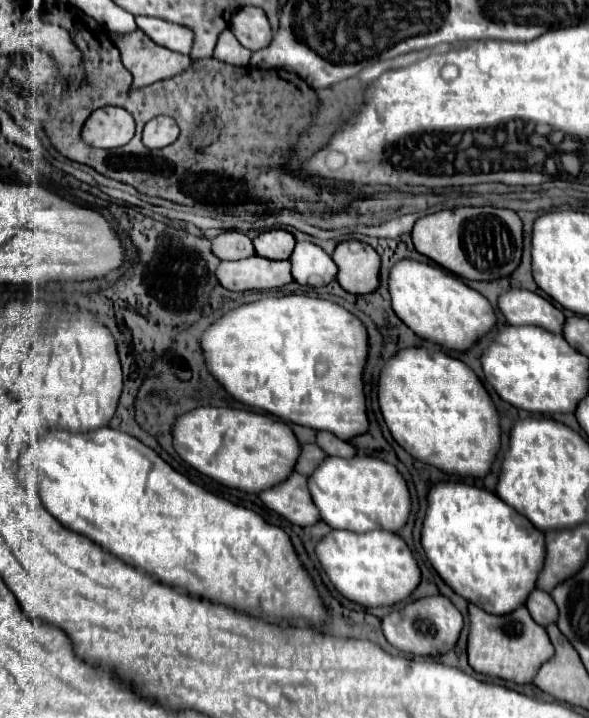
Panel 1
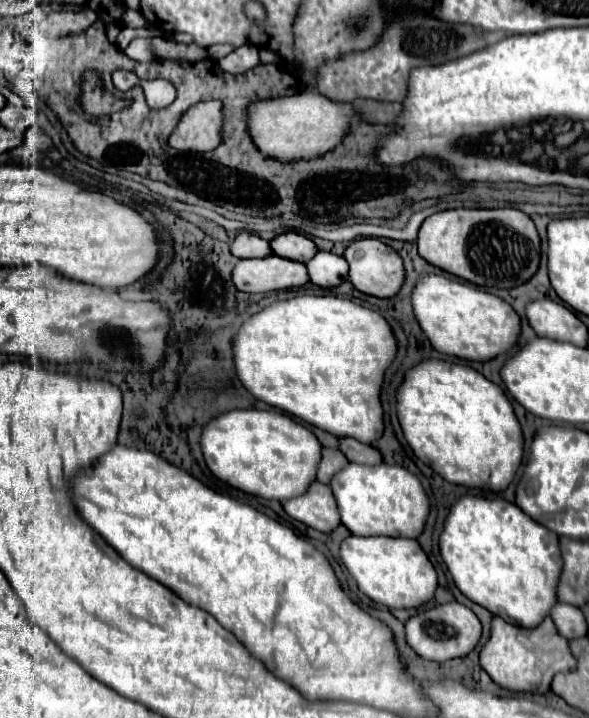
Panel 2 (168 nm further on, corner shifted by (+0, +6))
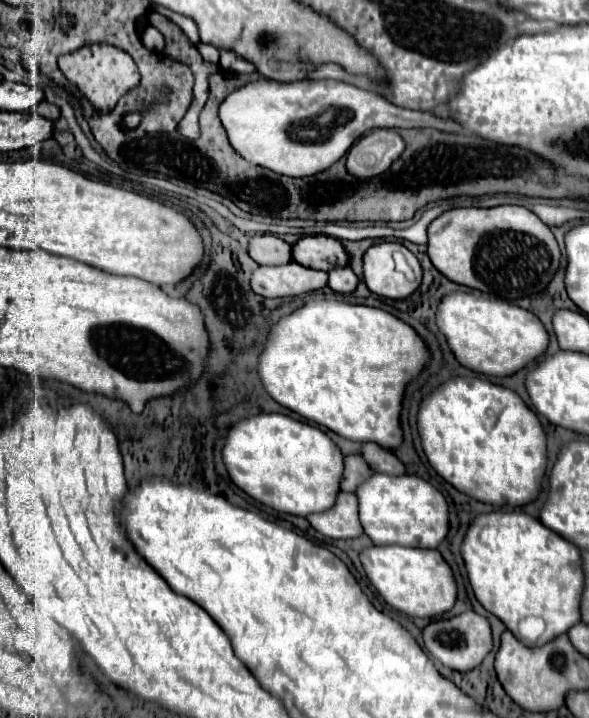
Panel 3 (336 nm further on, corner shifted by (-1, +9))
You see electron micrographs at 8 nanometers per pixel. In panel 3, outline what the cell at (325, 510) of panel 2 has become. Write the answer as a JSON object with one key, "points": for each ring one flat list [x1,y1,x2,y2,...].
{"points":[[338,492,336,504,330,510,308,514,306,520,316,528,322,536,328,538,356,538,362,534,358,522,358,502,350,492]]}

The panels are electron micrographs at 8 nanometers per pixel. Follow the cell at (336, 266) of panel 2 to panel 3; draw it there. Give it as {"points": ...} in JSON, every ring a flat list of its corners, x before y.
{"points":[[340,266,336,270,330,270,328,272,328,286,334,290,334,292,352,292,358,284,358,276,352,272,350,266]]}

